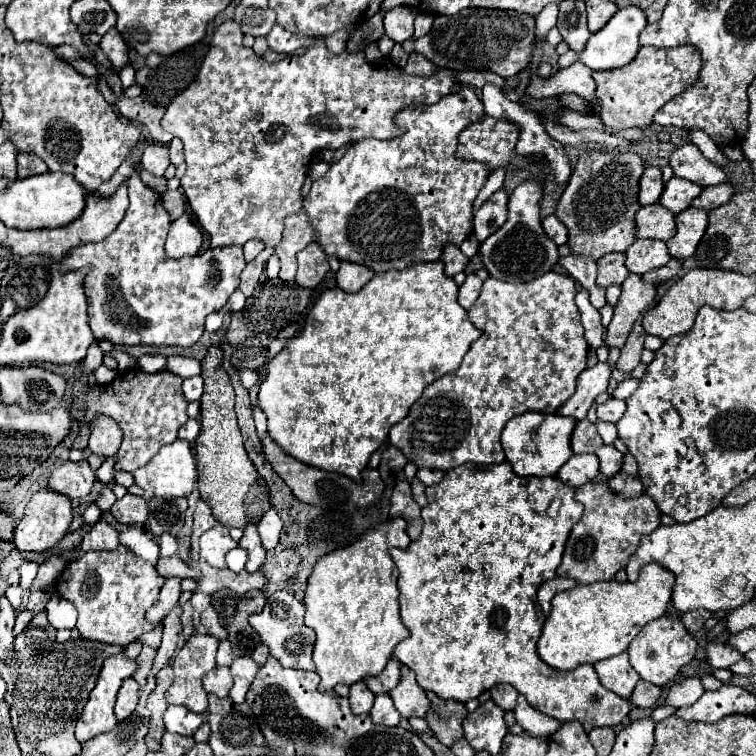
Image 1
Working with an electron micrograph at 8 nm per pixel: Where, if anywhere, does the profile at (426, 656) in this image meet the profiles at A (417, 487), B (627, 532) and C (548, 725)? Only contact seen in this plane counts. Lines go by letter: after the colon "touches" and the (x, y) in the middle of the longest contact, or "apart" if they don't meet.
A: touches (425, 497)
B: touches (570, 529)
C: touches (539, 710)

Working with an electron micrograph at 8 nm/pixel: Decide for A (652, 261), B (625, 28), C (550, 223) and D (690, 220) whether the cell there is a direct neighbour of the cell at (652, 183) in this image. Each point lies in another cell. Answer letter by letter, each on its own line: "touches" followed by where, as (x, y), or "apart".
A: apart
B: apart
C: apart
D: apart

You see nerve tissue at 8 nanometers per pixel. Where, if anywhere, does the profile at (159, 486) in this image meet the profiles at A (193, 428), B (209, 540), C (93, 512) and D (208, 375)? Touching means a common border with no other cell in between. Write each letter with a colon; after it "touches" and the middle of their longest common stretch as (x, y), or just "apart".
A: touches (187, 441)
B: apart
C: apart
D: touches (196, 468)

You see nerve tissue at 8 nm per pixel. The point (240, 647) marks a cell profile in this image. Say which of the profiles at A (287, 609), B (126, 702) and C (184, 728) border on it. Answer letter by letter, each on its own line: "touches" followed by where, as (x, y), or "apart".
A: touches (250, 623)
B: apart
C: apart

